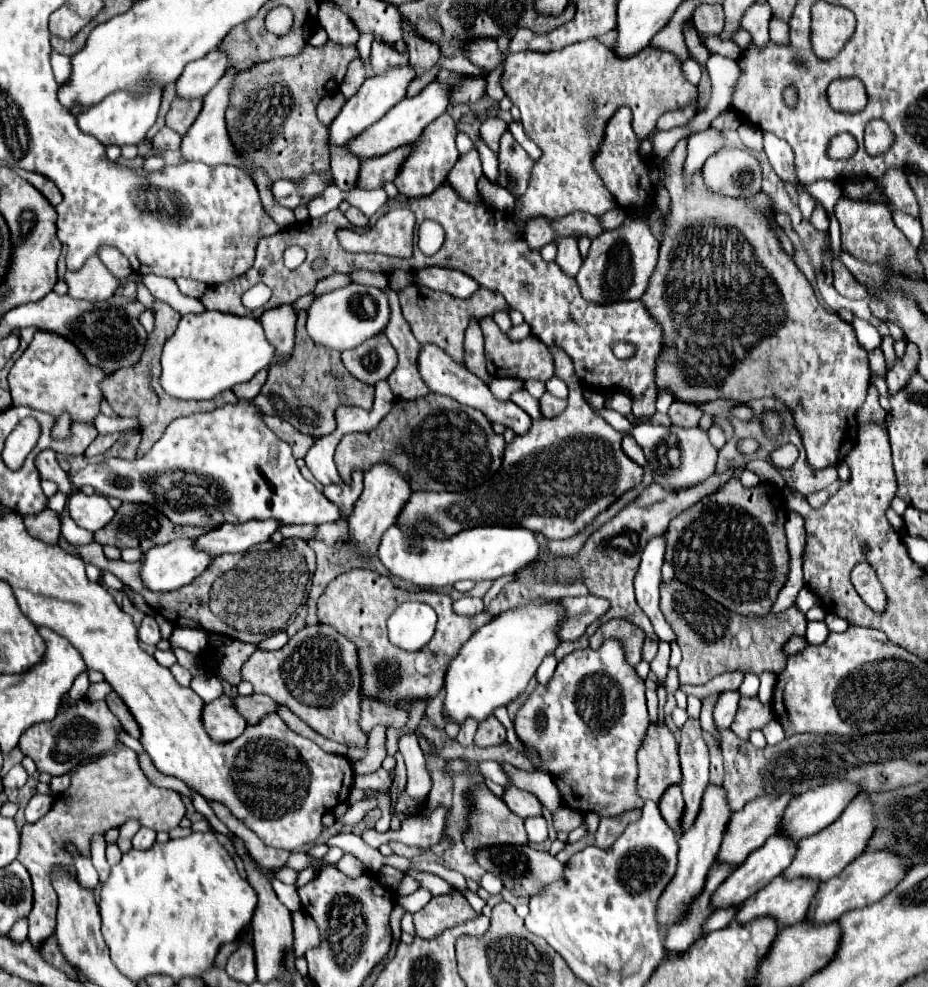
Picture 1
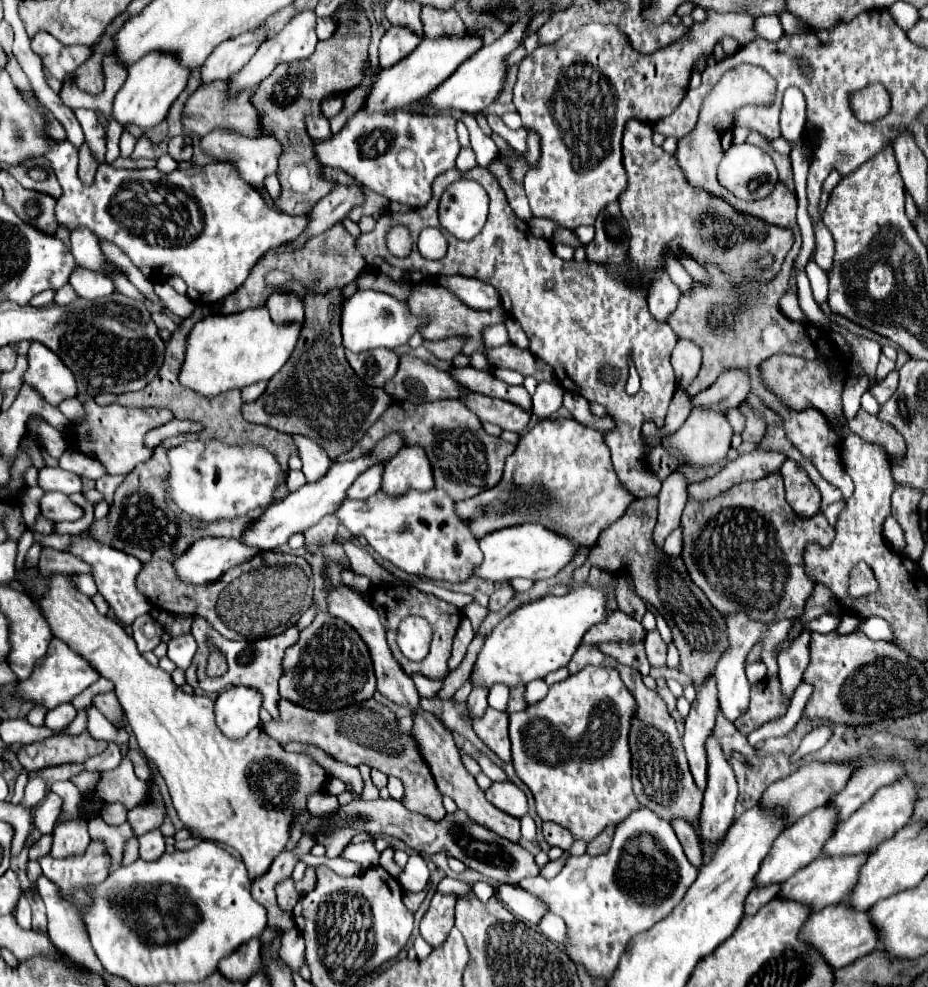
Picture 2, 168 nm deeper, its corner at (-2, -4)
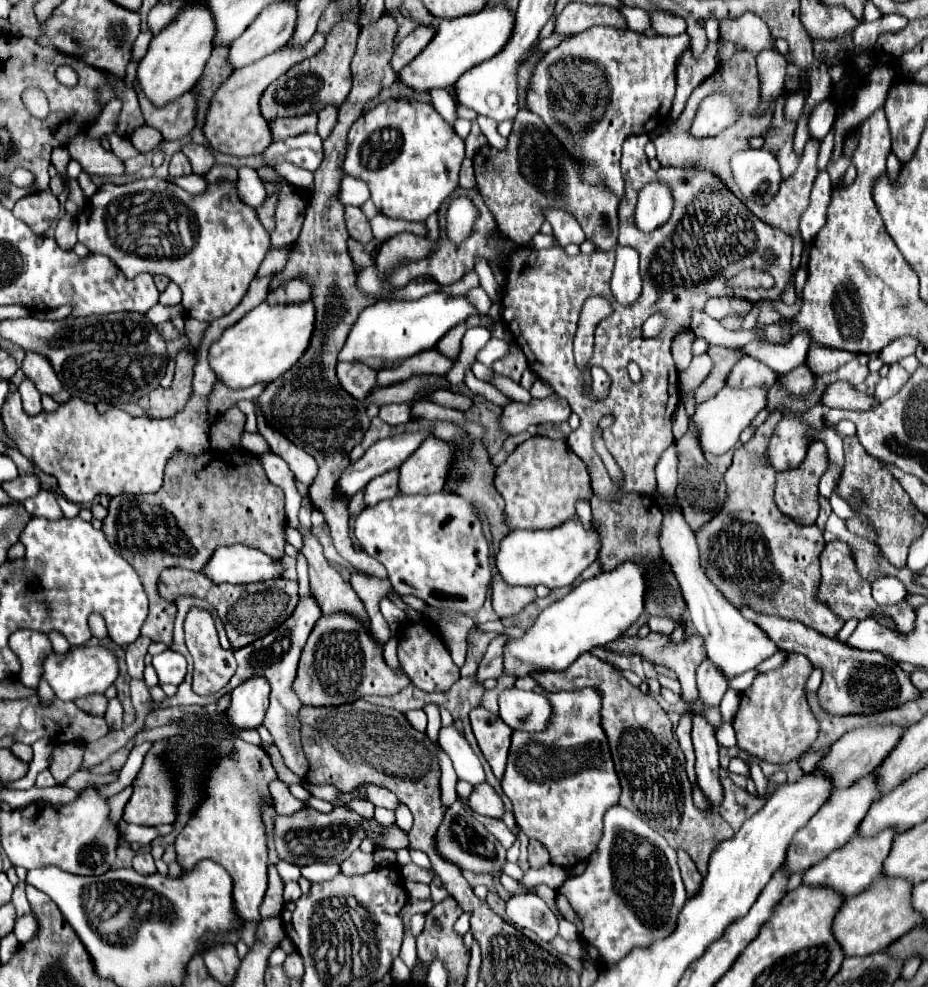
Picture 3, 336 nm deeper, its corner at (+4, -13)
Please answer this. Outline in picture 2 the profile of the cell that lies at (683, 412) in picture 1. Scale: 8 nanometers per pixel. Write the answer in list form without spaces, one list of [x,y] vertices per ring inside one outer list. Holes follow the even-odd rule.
[[[742,368],[726,370],[720,374],[714,386],[692,398],[694,406],[706,406],[712,410],[730,410],[740,406],[750,394],[750,376]]]

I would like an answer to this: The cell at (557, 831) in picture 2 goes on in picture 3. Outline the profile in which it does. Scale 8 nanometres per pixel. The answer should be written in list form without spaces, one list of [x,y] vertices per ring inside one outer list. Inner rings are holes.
[[[530,839],[530,845],[528,845],[528,861],[532,867],[542,867],[550,861],[550,853],[548,849],[536,839]]]

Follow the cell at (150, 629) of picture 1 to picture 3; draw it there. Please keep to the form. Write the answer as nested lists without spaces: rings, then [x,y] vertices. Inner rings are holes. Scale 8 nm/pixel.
[[[138,637],[134,643],[128,645],[126,649],[126,663],[128,663],[128,673],[130,677],[142,677],[144,673],[144,657],[148,653],[148,645],[152,643],[152,639],[148,637]]]

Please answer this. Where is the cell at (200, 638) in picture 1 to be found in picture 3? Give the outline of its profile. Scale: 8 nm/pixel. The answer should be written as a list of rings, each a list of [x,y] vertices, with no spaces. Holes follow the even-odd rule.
[[[166,649],[164,653],[156,655],[152,659],[152,665],[160,677],[160,685],[162,683],[172,683],[172,685],[180,685],[184,675],[186,675],[186,659],[182,653],[172,653],[172,649]]]

